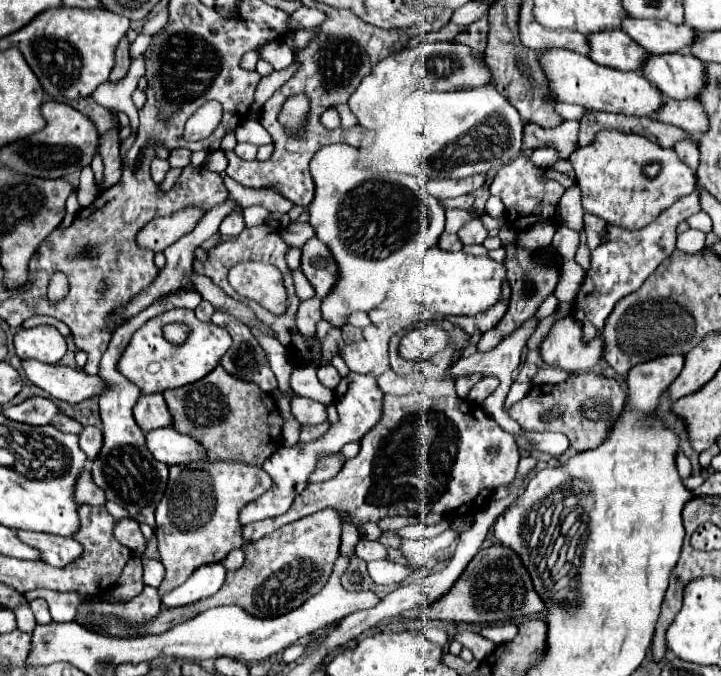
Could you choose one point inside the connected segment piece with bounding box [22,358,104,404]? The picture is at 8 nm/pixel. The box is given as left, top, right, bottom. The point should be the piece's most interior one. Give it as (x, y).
(64, 383)

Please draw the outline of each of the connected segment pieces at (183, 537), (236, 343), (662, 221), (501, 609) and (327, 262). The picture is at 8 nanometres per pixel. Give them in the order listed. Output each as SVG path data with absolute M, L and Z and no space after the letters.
M188 462L188 464L176 464L170 466L170 480L168 488L156 506L156 538L158 538L158 550L160 550L160 560L166 568L166 576L158 588L160 598L180 586L184 580L190 578L190 574L204 566L204 564L214 564L222 562L228 552L234 548L244 546L242 538L242 524L238 520L240 510L258 500L268 488L272 486L272 478L254 464L246 462Z
M220 310L214 312L212 322L226 328L232 336L232 346L220 358L222 368L244 382L254 382L262 392L272 392L276 386L274 372L268 364L264 348L252 336L250 328Z
M700 190L676 200L668 210L664 210L652 224L640 230L624 230L624 228L608 228L608 242L598 246L592 252L590 272L584 278L584 284L574 300L572 316L580 322L590 320L596 330L604 328L604 320L612 312L614 304L626 294L638 290L642 282L658 268L658 264L674 252L676 244L676 226L688 216L700 212Z
M490 546L484 548L472 558L456 588L436 602L436 606L426 606L424 610L410 610L404 616L412 618L426 618L426 620L456 620L456 622L496 622L496 620L510 620L518 616L538 614L544 610L544 602L536 594L528 572L524 570L520 558L504 548L504 546Z
M310 238L304 246L302 246L302 272L304 276L310 280L310 284L316 290L318 298L324 298L334 282L338 280L338 268L336 262L330 254L330 250L318 242L318 238Z

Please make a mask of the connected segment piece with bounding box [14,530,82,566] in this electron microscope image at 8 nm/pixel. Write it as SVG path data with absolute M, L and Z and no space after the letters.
M14 530L14 532L24 544L36 548L40 552L40 558L52 566L66 566L68 562L76 560L82 554L82 546L74 538L32 530Z

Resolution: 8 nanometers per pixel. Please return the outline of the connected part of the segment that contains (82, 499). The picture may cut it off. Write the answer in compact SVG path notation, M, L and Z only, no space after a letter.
M88 468L82 470L82 474L80 474L80 478L78 478L74 490L76 490L76 492L74 492L74 498L76 498L78 504L94 504L94 506L96 506L96 504L104 504L104 502L106 502L104 492L94 486Z

